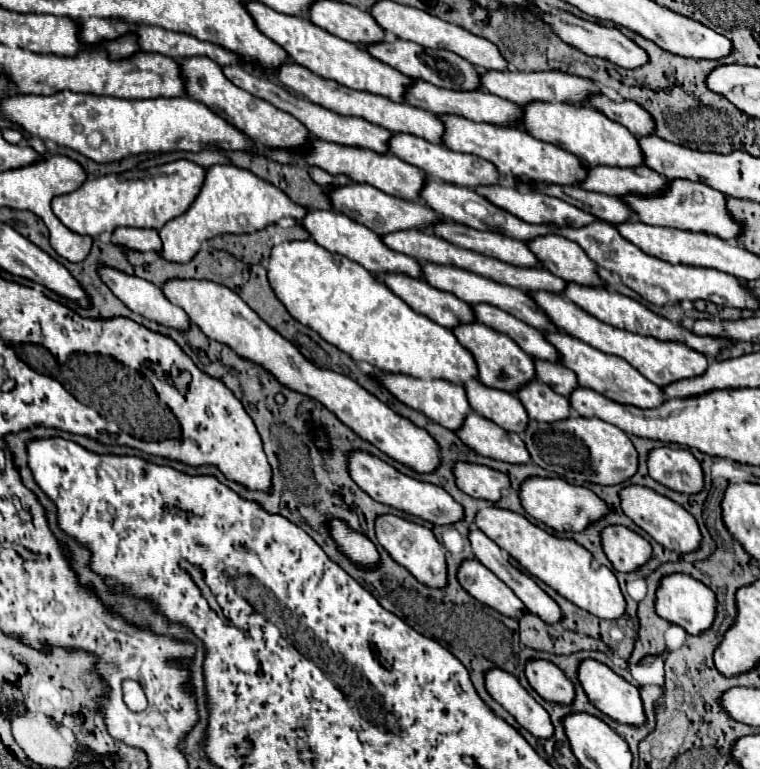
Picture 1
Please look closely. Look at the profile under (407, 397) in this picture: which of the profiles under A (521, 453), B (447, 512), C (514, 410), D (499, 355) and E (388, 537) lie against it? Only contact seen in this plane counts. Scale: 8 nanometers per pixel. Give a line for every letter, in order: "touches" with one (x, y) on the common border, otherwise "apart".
A: touches (463, 421)
B: apart
C: touches (467, 397)
D: apart
E: apart

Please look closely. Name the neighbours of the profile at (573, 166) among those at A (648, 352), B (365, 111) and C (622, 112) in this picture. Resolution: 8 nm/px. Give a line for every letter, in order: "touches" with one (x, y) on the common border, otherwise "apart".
A: apart
B: touches (444, 128)
C: apart

